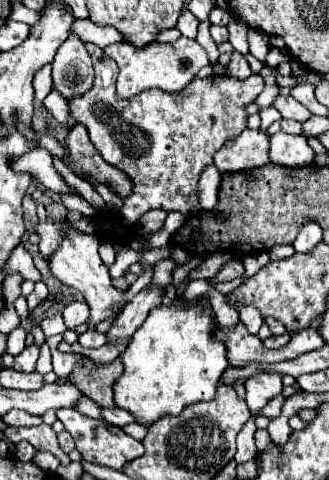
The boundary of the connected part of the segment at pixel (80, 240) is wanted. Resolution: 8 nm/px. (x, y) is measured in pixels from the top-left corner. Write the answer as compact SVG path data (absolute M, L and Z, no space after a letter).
M69 230L63 238L61 248L49 258L49 268L51 268L53 276L59 278L65 286L71 286L83 294L83 298L91 310L89 328L95 328L95 324L103 322L103 320L115 320L127 304L125 292L113 284L113 280L109 276L109 268L99 258L97 248L99 248L97 236L87 236L87 234Z

